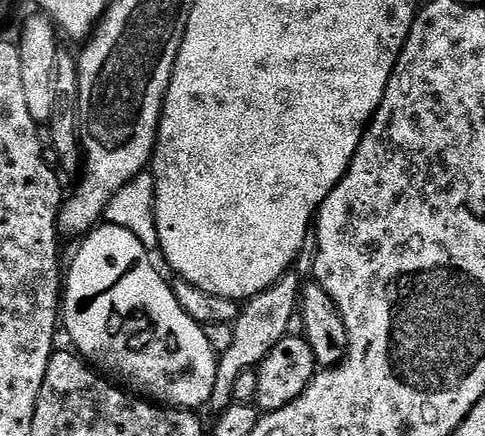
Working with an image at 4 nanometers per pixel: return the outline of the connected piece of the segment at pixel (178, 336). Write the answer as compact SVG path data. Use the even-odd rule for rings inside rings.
M107 222L93 227L87 235L83 236L81 243L84 244L77 249L76 256L72 259L72 268L69 271L67 268L66 282L62 287L62 327L63 330L64 327L68 330L68 335L72 338L73 345L71 344L71 346L93 368L99 369L105 376L111 377L117 384L123 385L129 392L135 393L145 400L155 401L157 404L177 409L200 409L203 403L205 406L212 398L218 356L214 353L214 349L210 349L210 341L206 341L203 326L193 321L190 313L186 313L186 309L182 309L182 305L178 305L178 297L172 292L172 283L160 276L159 269L152 264L151 257L153 256L150 251L144 247L142 241L134 233Z

